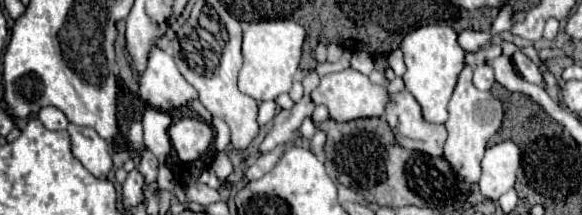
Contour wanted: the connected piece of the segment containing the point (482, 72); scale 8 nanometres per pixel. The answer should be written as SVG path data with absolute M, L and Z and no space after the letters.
M482 64L482 66L476 66L474 70L474 86L478 90L490 90L494 84L494 72L488 64Z

